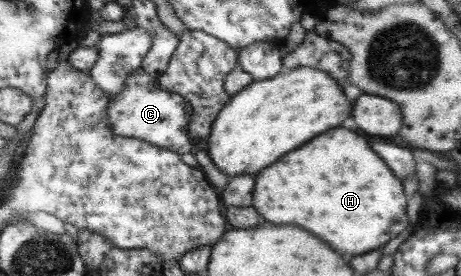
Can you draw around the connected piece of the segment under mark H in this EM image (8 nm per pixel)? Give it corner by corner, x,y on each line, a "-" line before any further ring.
335,127
335,129
327,129
325,133
313,137
313,141
305,143
301,149
295,149
291,153
285,153
281,155
273,165
265,167
258,171
259,175
255,175
255,191
253,191
252,206
255,211
269,223
275,223
275,225
297,225
297,227
303,227
307,229
309,233
313,233
315,237
319,237
321,241
325,241
333,251
337,251
339,255
343,253
349,253
349,255
361,255
361,253
367,253
373,251
374,249
381,248
390,239
393,239
398,233
403,231
408,226
407,214
405,214
405,205
407,205
406,198
408,197
408,191
405,191
407,195
403,195
403,189
401,189
401,181
395,179
389,171
389,167
371,151
371,147
367,145
367,141
349,131
349,129
341,129
341,127

